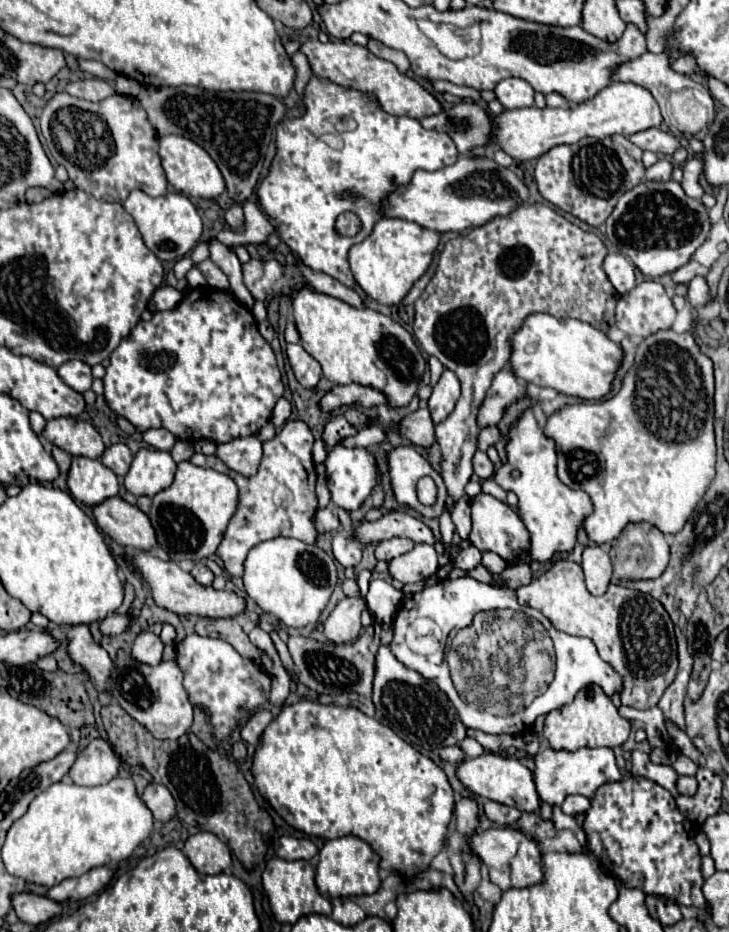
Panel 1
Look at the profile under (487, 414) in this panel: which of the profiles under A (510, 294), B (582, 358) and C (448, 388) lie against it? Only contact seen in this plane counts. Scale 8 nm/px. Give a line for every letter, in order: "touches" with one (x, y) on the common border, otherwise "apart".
A: touches (485, 396)
B: touches (515, 375)
C: apart

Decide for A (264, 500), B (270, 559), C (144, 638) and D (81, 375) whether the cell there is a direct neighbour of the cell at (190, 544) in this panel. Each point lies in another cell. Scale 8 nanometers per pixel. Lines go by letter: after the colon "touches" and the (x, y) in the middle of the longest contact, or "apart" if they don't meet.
A: touches (237, 495)
B: apart
C: apart
D: apart

